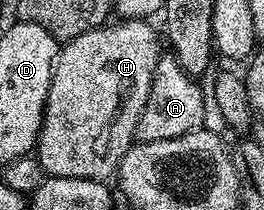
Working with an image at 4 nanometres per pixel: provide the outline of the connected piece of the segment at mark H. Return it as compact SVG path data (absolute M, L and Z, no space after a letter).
M121 18L120 23L115 21L109 22L102 27L95 27L86 33L82 33L78 37L67 40L59 48L56 63L52 66L52 80L50 81L50 93L46 97L46 105L44 106L44 116L42 117L42 125L40 126L40 135L36 139L34 148L34 157L42 165L45 176L48 177L82 177L83 179L99 179L108 181L119 172L120 162L136 139L136 126L142 117L142 113L146 109L146 101L150 97L150 89L152 88L152 77L156 73L156 66L162 54L162 39L156 31L151 27L147 18L142 19L126 19Z

